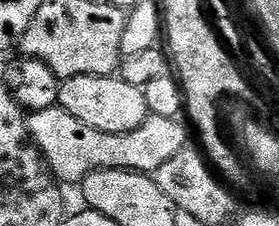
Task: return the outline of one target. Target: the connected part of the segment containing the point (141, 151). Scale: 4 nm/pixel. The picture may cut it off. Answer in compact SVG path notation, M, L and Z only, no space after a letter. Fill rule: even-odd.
M58 105L50 109L31 112L27 116L28 132L36 148L44 154L44 161L48 164L53 176L64 183L79 184L90 173L101 171L102 169L122 169L123 171L142 171L145 173L155 173L159 167L166 165L174 153L178 153L189 142L190 131L179 118L158 117L149 114L148 120L138 129L130 129L130 133L102 133L102 129L90 129L90 125L85 125L83 121L78 121L78 117L73 117L71 113L66 113Z

